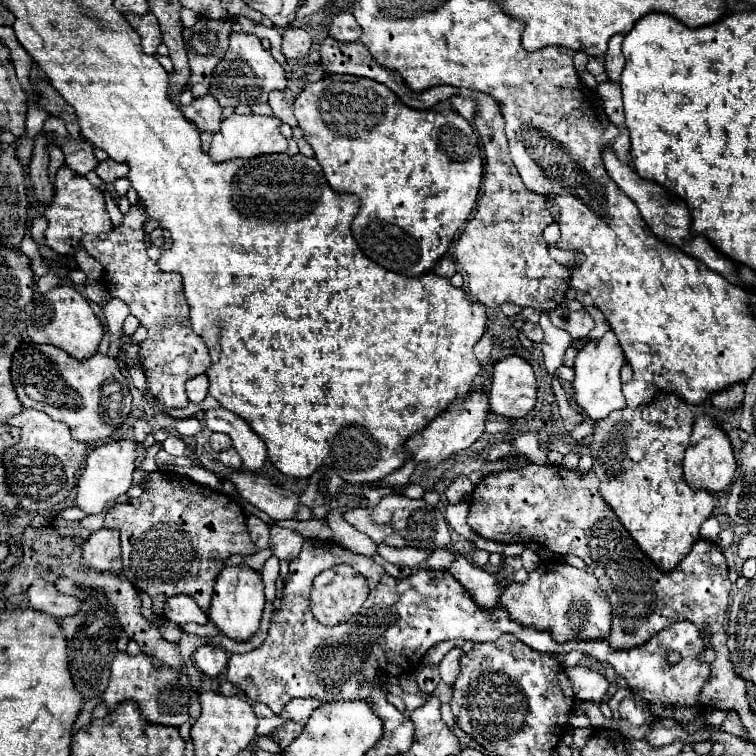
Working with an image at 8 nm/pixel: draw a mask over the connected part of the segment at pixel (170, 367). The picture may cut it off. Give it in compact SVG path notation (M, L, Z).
M132 206L124 216L122 226L108 234L86 234L80 240L98 262L104 266L104 282L110 296L124 300L142 326L148 328L148 338L140 344L142 364L150 380L150 392L168 408L186 408L190 404L184 384L188 378L204 374L210 368L210 354L204 340L192 330L188 316L188 302L182 290L182 278L176 272L162 272L154 260L148 258L148 234L144 230L148 222L144 206Z

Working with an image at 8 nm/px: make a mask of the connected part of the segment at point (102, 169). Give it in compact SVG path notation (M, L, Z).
M106 158L104 162L98 164L96 174L98 174L106 184L112 184L114 180L124 178L124 176L128 174L128 164L116 164L112 158Z

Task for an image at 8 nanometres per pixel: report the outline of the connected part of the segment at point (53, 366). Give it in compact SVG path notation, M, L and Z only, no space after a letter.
M20 342L12 358L12 384L24 408L36 408L64 422L72 438L80 442L104 442L128 418L132 396L128 380L116 358L96 352L88 360L76 360L52 344Z

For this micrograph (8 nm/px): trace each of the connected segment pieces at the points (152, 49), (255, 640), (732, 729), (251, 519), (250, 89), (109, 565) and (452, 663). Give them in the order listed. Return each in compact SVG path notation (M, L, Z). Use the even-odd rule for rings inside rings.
M146 12L142 16L138 16L138 14L126 14L124 18L140 34L140 38L142 38L142 50L146 54L156 54L156 48L162 42L162 34L160 34L160 26L158 26L156 16L150 14L150 12Z
M266 604L266 608L263 610L259 631L249 641L237 642L219 634L215 638L211 638L211 643L214 642L215 644L216 642L219 642L219 645L215 644L215 646L224 648L224 650L231 652L231 654L243 654L258 648L267 636L268 630L270 628L272 612L274 612L274 606L272 606L272 604Z
M734 710L727 716L726 720L720 726L720 729L724 732L740 736L744 740L750 740L746 727L740 720L738 713Z
M248 516L248 532L258 550L268 548L268 524L256 516Z
M232 32L230 42L228 42L228 52L222 64L218 64L214 70L210 94L214 94L220 106L226 108L226 106L236 106L236 104L250 106L254 102L266 102L272 90L286 90L284 68L272 58L270 52L262 48L258 36L244 34L244 32Z
M100 528L98 532L90 534L90 538L84 542L82 562L90 570L122 574L118 532L108 530L108 528Z
M452 648L446 658L442 658L440 662L440 672L442 672L442 682L446 682L448 686L454 684L454 680L458 678L458 662L460 662L460 656L462 656L462 650L460 648Z

